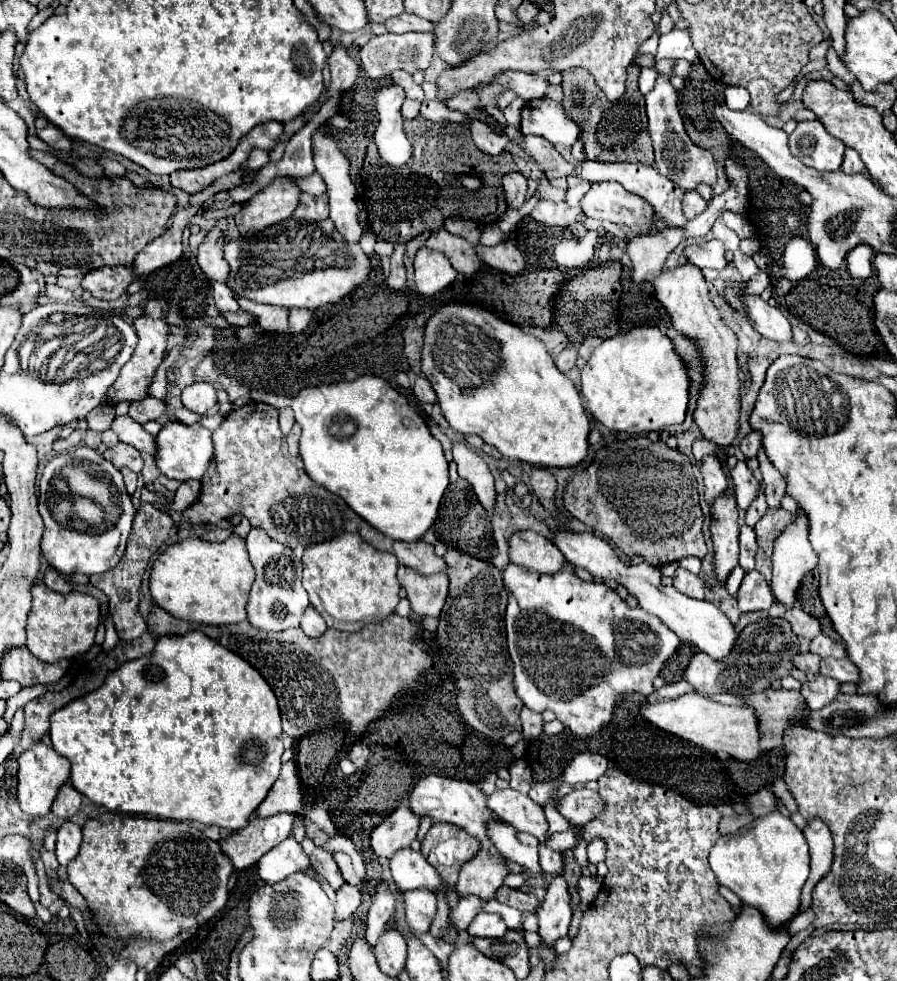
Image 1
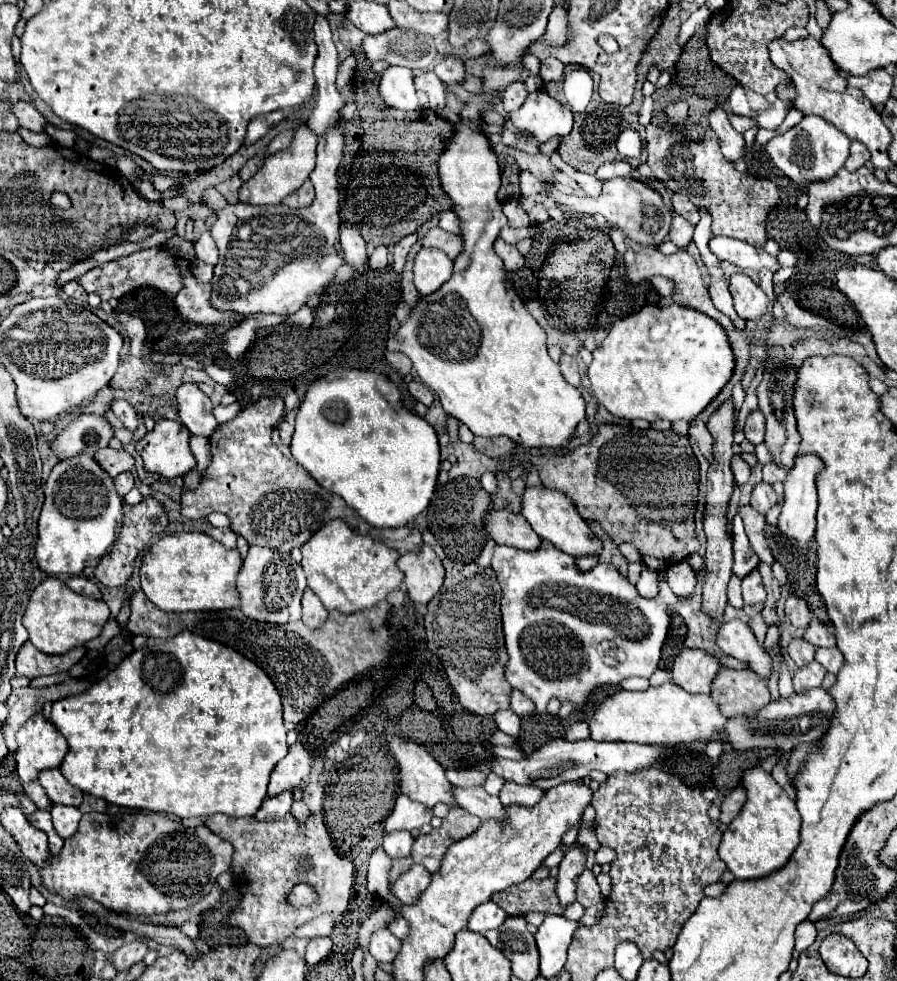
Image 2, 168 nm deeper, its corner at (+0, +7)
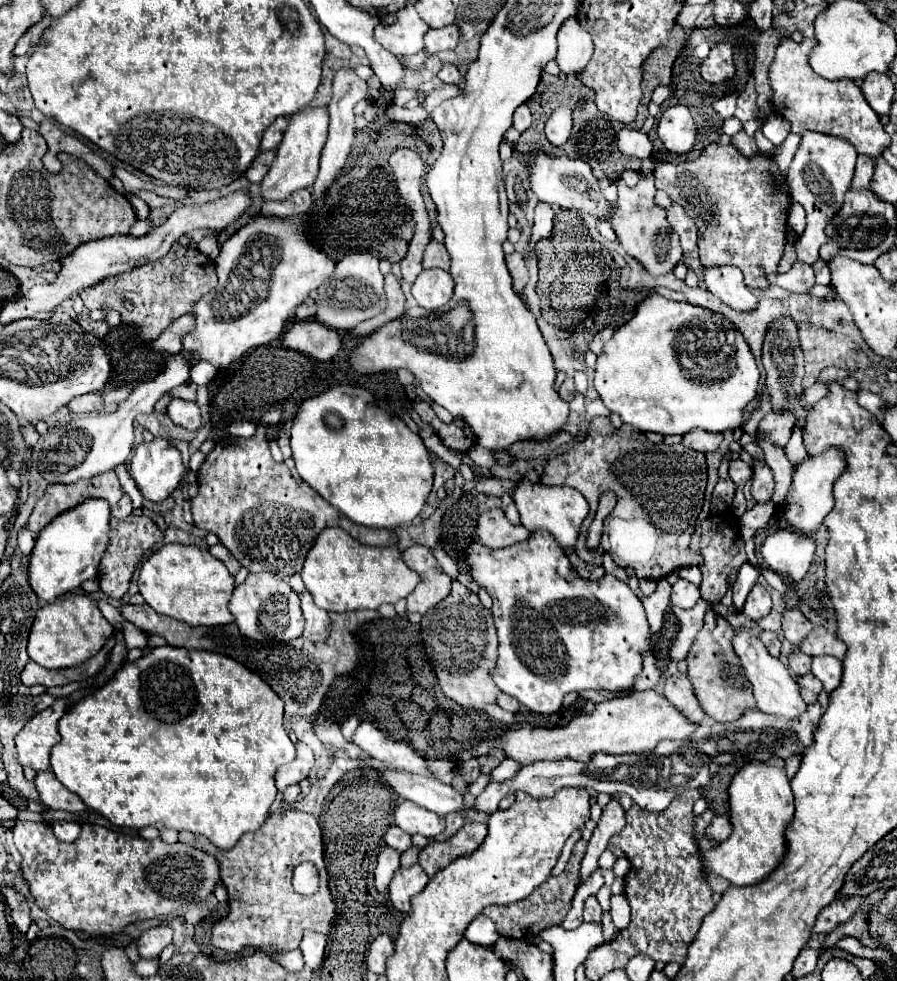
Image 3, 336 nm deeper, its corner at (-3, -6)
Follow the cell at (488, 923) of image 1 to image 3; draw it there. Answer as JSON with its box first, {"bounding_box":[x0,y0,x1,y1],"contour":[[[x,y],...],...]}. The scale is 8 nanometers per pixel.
{"bounding_box":[465,915,499,947],"contour":[[[479,915],[475,921],[471,921],[471,925],[467,927],[465,931],[465,937],[475,943],[475,945],[483,945],[483,947],[491,947],[497,939],[499,939],[499,933],[497,933],[497,927],[495,923],[485,917],[485,915]]]}

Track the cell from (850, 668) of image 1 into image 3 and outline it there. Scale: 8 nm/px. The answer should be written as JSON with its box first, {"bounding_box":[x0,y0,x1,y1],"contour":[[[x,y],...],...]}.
{"bounding_box":[811,655,843,693],"contour":[[[827,655],[825,657],[815,657],[813,665],[811,665],[811,671],[823,683],[827,693],[835,691],[841,683],[841,677],[843,677],[841,661],[835,659],[835,657],[827,657]]]}

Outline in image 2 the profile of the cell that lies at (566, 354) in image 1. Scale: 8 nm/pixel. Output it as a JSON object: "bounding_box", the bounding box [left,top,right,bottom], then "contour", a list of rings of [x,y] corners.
{"bounding_box":[560,354,580,386],"contour":[[[562,354],[562,358],[560,358],[560,372],[562,372],[562,376],[564,376],[564,380],[568,382],[568,384],[572,384],[572,386],[580,386],[580,374],[578,374],[578,364],[576,364],[576,360],[572,358],[572,356],[568,356],[568,354]]]}

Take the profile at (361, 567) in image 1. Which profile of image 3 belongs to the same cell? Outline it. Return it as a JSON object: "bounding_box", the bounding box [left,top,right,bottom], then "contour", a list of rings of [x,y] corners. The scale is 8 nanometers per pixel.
{"bounding_box":[301,527,419,613],"contour":[[[327,527],[307,553],[301,577],[315,603],[325,611],[349,613],[357,609],[377,609],[383,603],[397,603],[407,597],[419,583],[419,575],[411,571],[395,547],[361,545],[341,527]]]}

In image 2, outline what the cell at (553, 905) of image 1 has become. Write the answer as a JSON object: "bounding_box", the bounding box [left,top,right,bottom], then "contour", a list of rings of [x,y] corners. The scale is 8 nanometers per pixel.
{"bounding_box":[556,844,586,906],"contour":[[[574,844],[558,868],[558,886],[556,894],[562,906],[568,906],[576,900],[576,880],[586,868],[586,852],[582,844]]]}

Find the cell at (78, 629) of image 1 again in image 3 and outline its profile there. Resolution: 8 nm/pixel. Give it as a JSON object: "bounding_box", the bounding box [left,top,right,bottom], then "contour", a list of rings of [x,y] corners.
{"bounding_box":[27,593,113,669],"contour":[[[67,593],[55,599],[53,603],[45,603],[39,607],[29,633],[27,651],[35,663],[47,669],[73,667],[93,657],[105,645],[111,633],[113,633],[113,627],[101,615],[101,611],[97,609],[97,603],[91,597],[83,593]]]}

